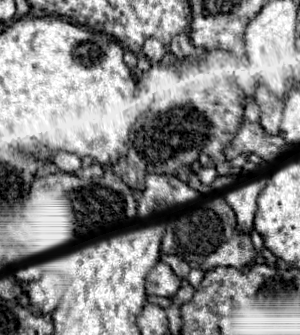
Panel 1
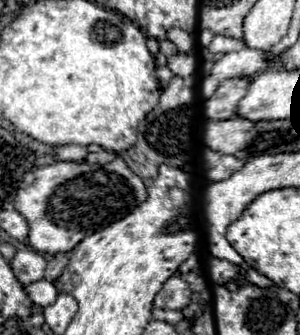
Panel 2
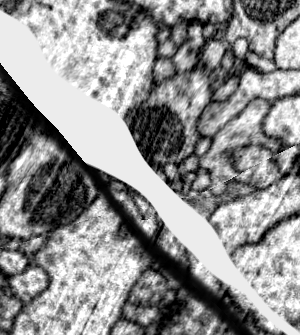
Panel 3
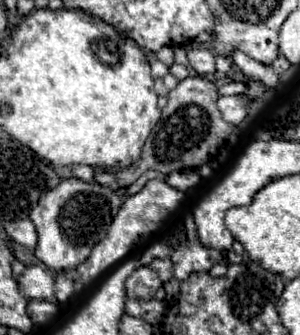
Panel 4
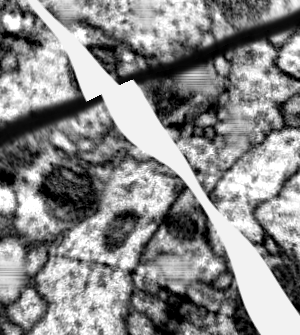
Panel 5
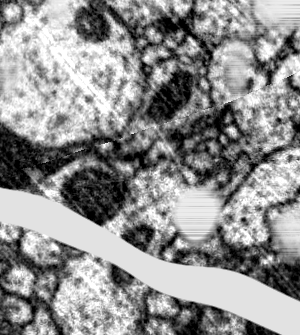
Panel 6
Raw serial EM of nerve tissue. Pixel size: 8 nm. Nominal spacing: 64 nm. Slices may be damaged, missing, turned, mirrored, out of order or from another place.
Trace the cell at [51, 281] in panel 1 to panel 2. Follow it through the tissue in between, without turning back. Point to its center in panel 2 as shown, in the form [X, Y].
[59, 317]

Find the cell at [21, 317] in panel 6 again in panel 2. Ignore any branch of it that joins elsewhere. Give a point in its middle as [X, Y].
[44, 293]

